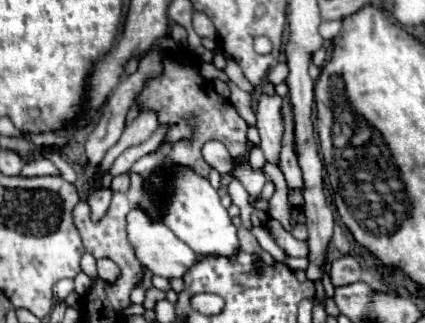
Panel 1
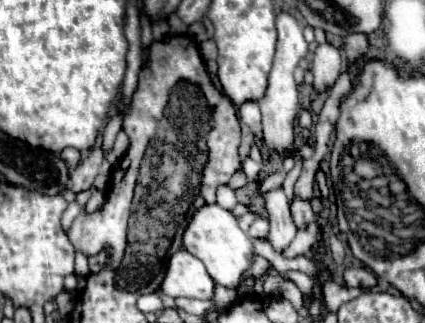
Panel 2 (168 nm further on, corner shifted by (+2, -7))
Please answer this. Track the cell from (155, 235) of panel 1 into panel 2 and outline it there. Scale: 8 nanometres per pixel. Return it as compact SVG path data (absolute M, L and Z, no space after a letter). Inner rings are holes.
M180 250L170 258L162 292L172 298L186 296L196 300L212 300L214 286L216 284L210 278L206 266L190 252Z

